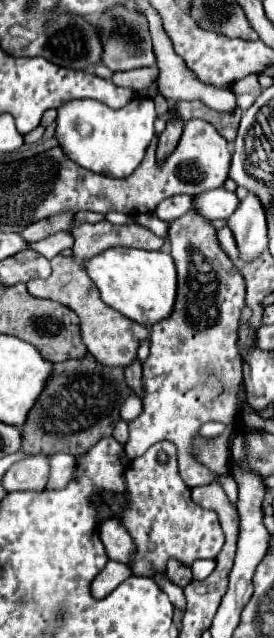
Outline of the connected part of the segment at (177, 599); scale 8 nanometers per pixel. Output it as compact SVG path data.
M162 580L162 582L158 582L158 584L164 588L164 592L168 592L168 598L170 598L170 602L172 602L174 608L178 608L178 610L184 610L184 608L186 608L184 594L182 594L182 588L180 588L180 586L170 584L168 580Z

